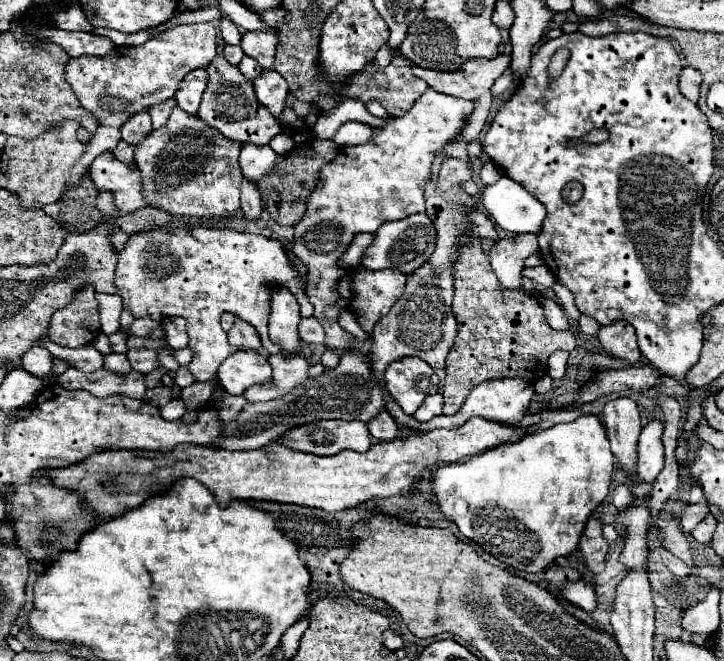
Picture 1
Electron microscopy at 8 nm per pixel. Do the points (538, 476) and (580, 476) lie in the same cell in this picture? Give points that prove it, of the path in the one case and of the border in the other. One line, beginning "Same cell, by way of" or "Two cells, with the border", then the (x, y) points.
Same cell, by way of (560, 475)

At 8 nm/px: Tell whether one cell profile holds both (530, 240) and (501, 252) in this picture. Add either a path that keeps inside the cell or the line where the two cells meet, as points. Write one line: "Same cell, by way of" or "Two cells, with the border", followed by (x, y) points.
Same cell, by way of (515, 253)

